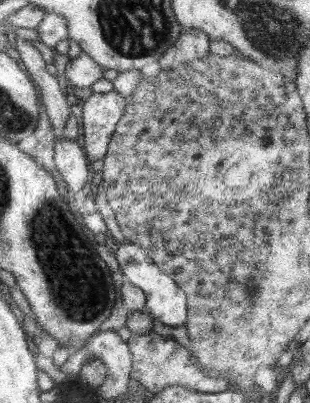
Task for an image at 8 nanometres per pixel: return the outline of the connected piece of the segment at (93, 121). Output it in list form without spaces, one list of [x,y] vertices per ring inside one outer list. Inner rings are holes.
[[[117,92],[91,93],[82,105],[81,128],[83,150],[89,163],[106,156],[110,138],[114,134],[123,113],[127,98]]]

